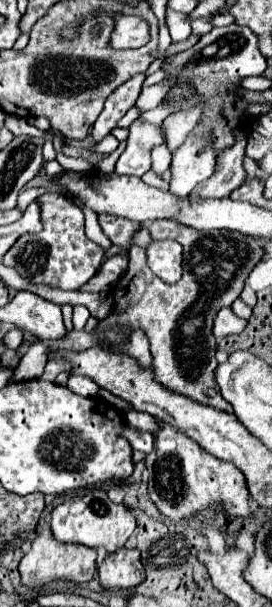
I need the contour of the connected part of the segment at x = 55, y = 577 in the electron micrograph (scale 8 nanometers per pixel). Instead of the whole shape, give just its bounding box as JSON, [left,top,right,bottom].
[19,531,97,589]

